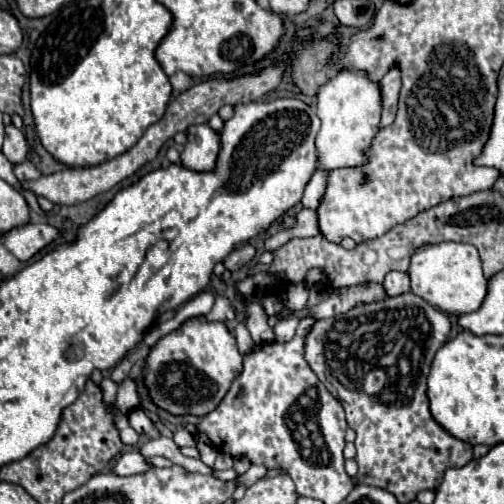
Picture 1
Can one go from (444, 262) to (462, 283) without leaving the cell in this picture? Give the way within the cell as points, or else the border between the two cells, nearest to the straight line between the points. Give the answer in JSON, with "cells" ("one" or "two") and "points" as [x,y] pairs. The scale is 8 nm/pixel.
{"cells":"one","points":[[449,275]]}

